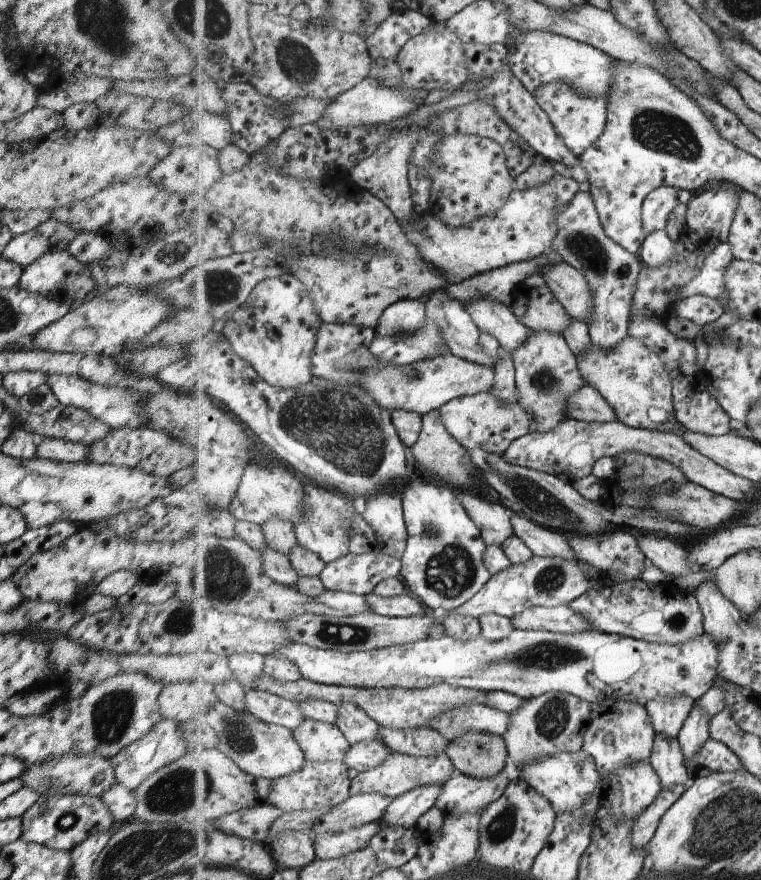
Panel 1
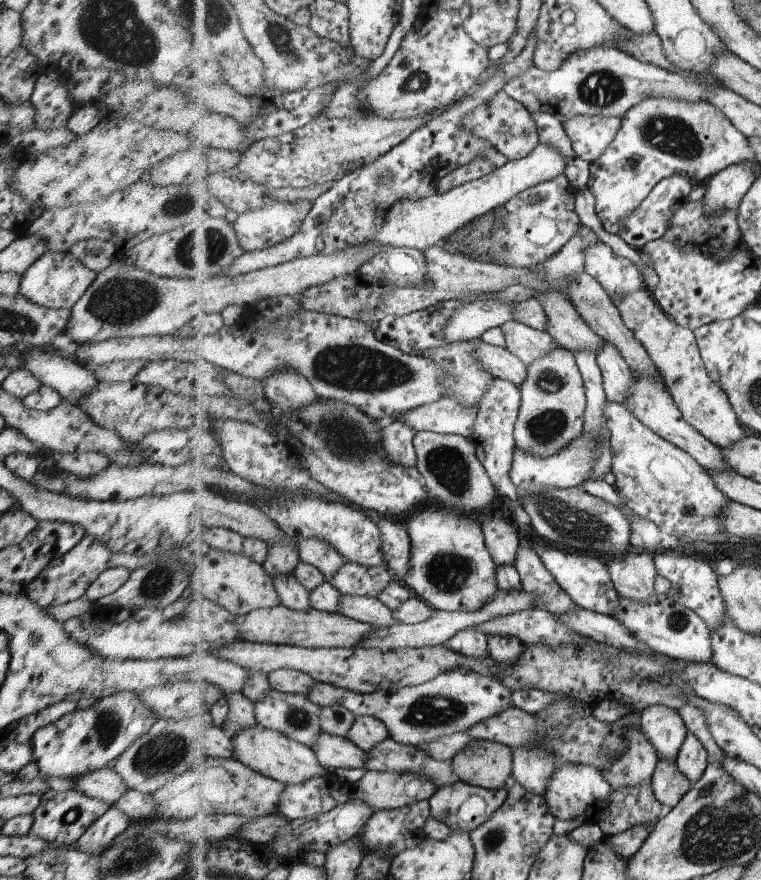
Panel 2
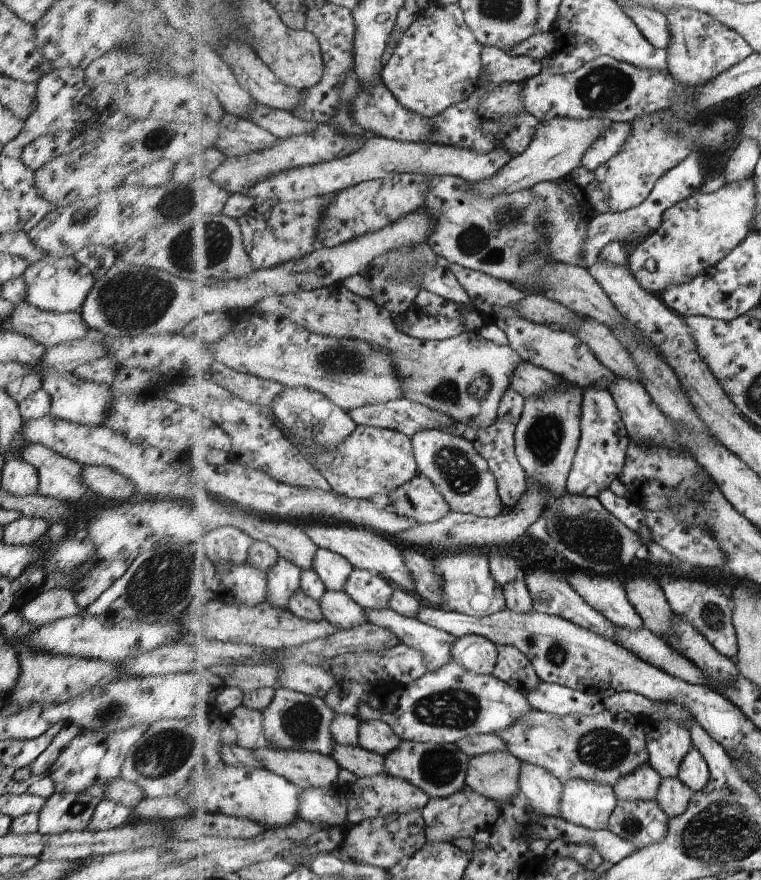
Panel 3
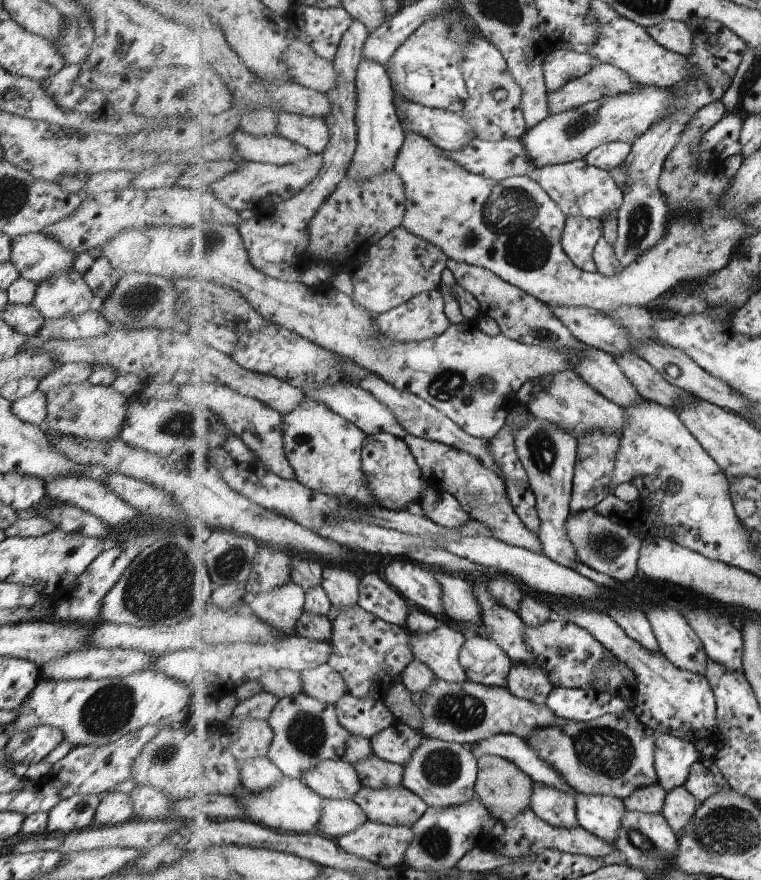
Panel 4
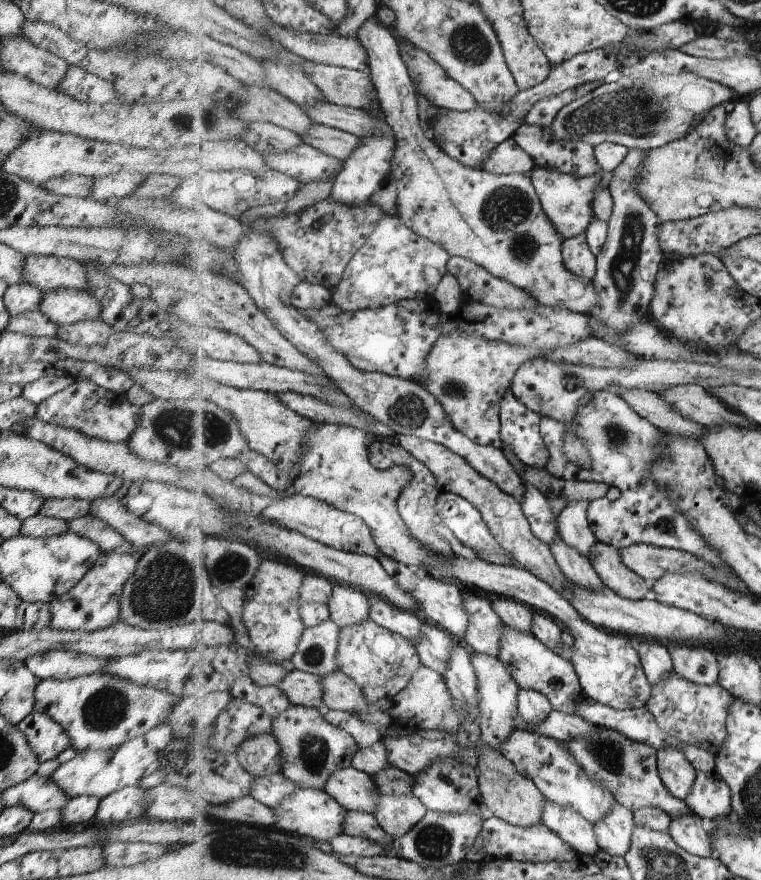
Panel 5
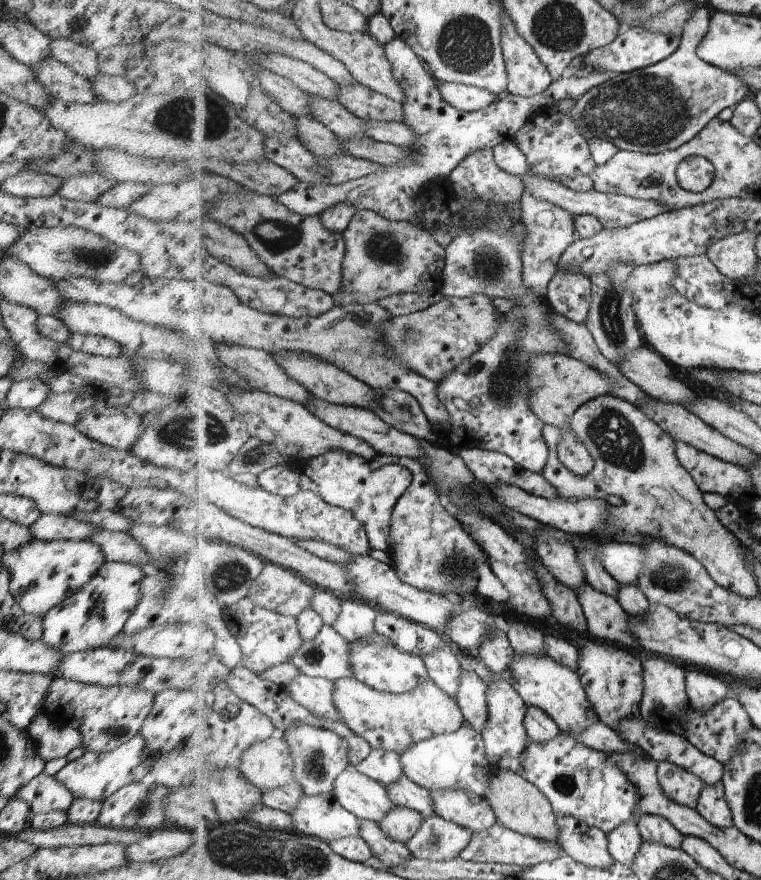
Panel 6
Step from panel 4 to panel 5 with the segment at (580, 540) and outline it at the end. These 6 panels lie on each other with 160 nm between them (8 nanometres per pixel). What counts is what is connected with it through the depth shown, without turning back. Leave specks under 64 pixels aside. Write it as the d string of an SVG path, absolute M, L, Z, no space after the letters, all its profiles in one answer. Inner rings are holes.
M597 541L592 548L592 565L605 585L615 589L623 598L641 600L651 588L640 574L628 567L622 549L611 543Z

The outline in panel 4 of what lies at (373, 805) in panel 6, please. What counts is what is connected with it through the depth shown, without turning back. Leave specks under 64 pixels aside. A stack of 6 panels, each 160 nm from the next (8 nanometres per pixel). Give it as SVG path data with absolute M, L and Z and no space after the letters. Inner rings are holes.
M345 758L319 763L316 769L304 774L303 782L324 799L337 800L354 800L363 786L354 764Z

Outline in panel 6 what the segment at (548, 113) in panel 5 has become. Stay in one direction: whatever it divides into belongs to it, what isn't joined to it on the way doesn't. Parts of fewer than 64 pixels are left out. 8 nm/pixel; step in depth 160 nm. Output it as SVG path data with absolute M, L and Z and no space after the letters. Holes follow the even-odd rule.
M395 35L387 44L385 44L385 50L389 62L392 64L392 71L395 78L399 81L403 92L405 92L405 118L407 118L407 124L411 122L417 122L417 124L427 124L427 133L421 134L414 140L414 146L409 148L401 147L403 150L409 150L414 154L414 161L408 165L402 165L401 162L394 165L384 165L379 167L371 174L364 176L354 181L349 181L344 185L329 185L325 182L321 183L308 183L305 181L298 181L298 183L290 190L281 193L278 199L288 206L292 211L304 215L320 215L324 210L327 210L330 206L336 205L340 202L351 201L358 210L367 209L375 211L377 214L383 215L385 218L392 221L409 221L422 217L422 209L417 207L418 198L423 192L423 188L431 189L435 186L437 181L446 181L449 176L457 168L457 165L467 156L473 154L480 148L495 148L497 145L507 141L514 140L516 134L529 122L532 122L533 118L540 114L542 111L548 111L557 103L564 101L565 99L578 100L583 95L586 95L592 88L606 83L608 80L614 77L614 73L611 71L593 71L582 77L561 78L561 80L554 81L553 84L542 93L536 94L532 97L522 97L521 95L507 96L486 109L480 111L464 111L459 110L452 104L449 104L439 92L438 80L432 75L429 65L416 53L416 50L401 37Z

